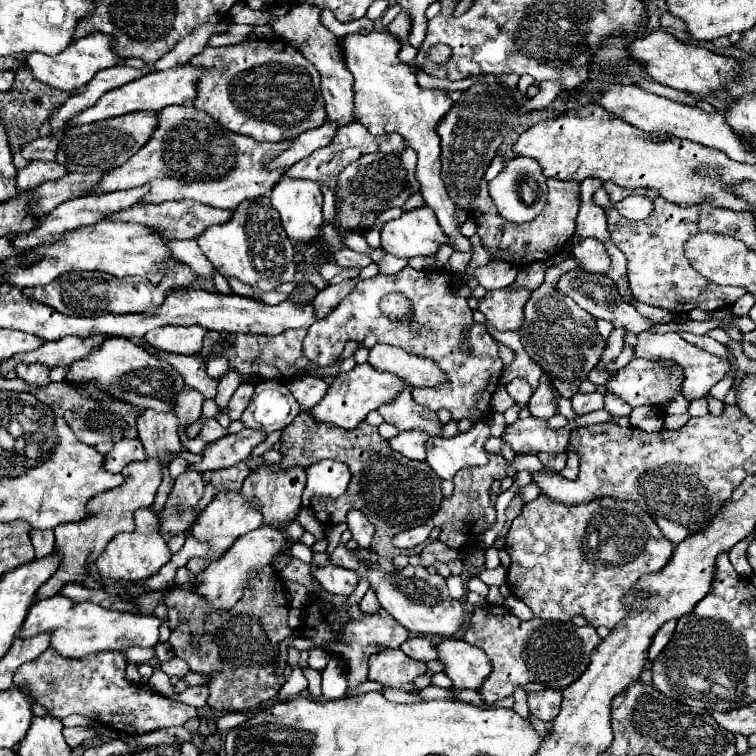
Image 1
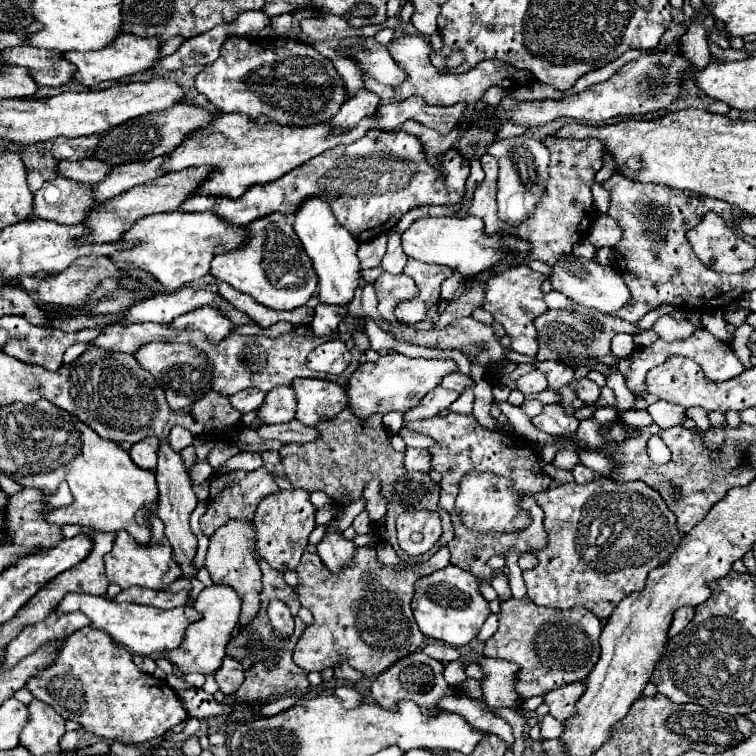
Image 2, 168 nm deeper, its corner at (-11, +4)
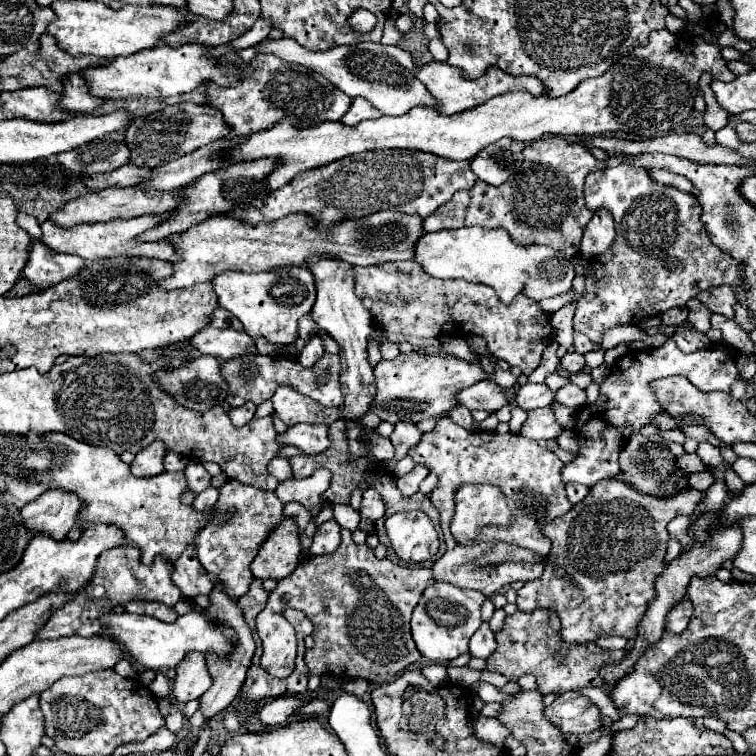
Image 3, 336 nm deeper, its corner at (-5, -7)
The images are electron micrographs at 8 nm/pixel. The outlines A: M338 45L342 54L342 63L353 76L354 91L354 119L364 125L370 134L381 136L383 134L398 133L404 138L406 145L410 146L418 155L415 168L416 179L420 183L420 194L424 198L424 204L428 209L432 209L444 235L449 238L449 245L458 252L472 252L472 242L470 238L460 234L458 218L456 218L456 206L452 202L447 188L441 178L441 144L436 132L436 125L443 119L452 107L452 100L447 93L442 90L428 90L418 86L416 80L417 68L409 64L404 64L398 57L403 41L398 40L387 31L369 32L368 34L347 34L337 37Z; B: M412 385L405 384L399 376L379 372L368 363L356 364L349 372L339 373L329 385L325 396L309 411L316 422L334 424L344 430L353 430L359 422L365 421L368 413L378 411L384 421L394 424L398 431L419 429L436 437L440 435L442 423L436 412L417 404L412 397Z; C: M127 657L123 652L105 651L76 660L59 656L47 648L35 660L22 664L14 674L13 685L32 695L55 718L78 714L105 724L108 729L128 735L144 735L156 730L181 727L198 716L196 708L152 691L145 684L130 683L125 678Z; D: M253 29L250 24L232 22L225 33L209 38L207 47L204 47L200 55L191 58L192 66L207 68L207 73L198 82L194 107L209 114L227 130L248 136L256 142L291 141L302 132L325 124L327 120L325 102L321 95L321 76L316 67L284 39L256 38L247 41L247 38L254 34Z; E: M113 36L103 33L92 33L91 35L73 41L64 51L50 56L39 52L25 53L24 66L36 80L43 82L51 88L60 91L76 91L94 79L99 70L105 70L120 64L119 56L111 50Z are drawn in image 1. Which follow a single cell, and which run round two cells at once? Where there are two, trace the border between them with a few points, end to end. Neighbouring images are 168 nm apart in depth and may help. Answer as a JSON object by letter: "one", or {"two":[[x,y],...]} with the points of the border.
{"A":"one","B":{"two":[[405,384],[390,401],[382,403],[377,410]]},"C":"one","D":{"two":[[246,41],[217,47],[207,45]]},"E":"one"}

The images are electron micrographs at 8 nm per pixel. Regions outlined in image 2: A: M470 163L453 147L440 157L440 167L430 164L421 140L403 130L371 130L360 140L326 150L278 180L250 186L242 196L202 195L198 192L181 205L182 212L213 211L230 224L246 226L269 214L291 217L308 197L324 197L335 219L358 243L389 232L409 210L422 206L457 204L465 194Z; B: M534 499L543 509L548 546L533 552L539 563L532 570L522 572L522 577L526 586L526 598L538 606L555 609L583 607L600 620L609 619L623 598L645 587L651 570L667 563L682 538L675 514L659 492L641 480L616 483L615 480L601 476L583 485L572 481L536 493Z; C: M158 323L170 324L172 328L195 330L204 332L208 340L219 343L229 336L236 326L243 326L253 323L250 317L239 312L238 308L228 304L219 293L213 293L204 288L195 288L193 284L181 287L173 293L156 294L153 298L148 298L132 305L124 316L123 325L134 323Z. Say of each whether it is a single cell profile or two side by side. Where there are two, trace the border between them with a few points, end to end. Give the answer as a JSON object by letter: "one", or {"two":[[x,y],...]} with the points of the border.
{"A":"one","B":"one","C":{"two":[[170,323],[182,313],[187,313],[208,304],[216,307],[235,326]]}}

